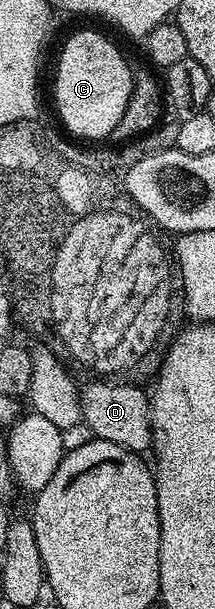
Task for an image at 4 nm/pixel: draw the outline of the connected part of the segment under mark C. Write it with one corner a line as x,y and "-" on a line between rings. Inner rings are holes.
83,28
80,32
73,33
64,42
63,49
59,52
59,65
55,68
55,108
59,111
58,119
62,127
75,138
80,136
83,140
106,141
117,122
121,122
125,106
129,106
129,94
133,90
134,81
133,68
127,65
122,50
109,37
102,36
91,28

